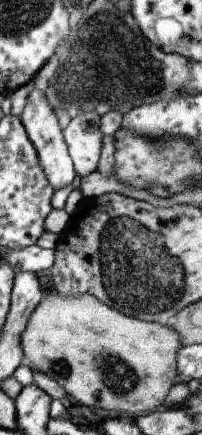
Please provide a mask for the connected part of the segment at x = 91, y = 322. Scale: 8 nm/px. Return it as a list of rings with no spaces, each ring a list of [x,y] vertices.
[[[57,292],[45,293],[41,302],[39,302],[39,306],[33,310],[33,314],[29,316],[29,322],[27,322],[27,326],[21,334],[21,346],[23,346],[24,364],[27,364],[32,372],[41,372],[41,374],[53,378],[57,384],[60,384],[66,390],[69,397],[78,400],[79,404],[91,408],[101,408],[114,413],[114,415],[128,414],[129,416],[140,416],[141,414],[151,413],[153,410],[160,410],[163,407],[163,402],[165,402],[169,390],[177,384],[177,352],[183,348],[181,336],[170,326],[125,316],[111,306],[103,304],[89,293],[79,294],[77,298],[73,298],[73,296],[61,296]]]

